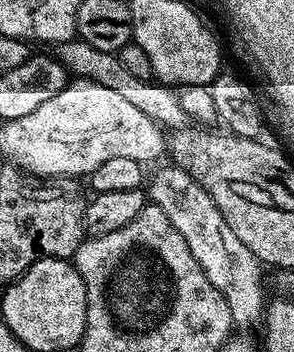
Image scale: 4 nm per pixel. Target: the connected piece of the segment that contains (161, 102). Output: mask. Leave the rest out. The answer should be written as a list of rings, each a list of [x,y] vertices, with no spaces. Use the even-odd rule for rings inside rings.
[[[74,38],[58,45],[57,59],[62,62],[63,67],[72,77],[80,80],[92,80],[97,82],[97,86],[106,86],[116,94],[121,94],[121,98],[126,98],[132,106],[137,106],[137,110],[141,110],[141,114],[149,114],[149,118],[153,118],[155,123],[164,129],[174,130],[184,127],[188,123],[189,117],[185,114],[185,110],[181,110],[181,102],[174,87],[162,82],[142,80],[129,74],[129,70],[125,70],[125,66],[121,66],[119,57],[114,52],[97,50],[85,41]]]

